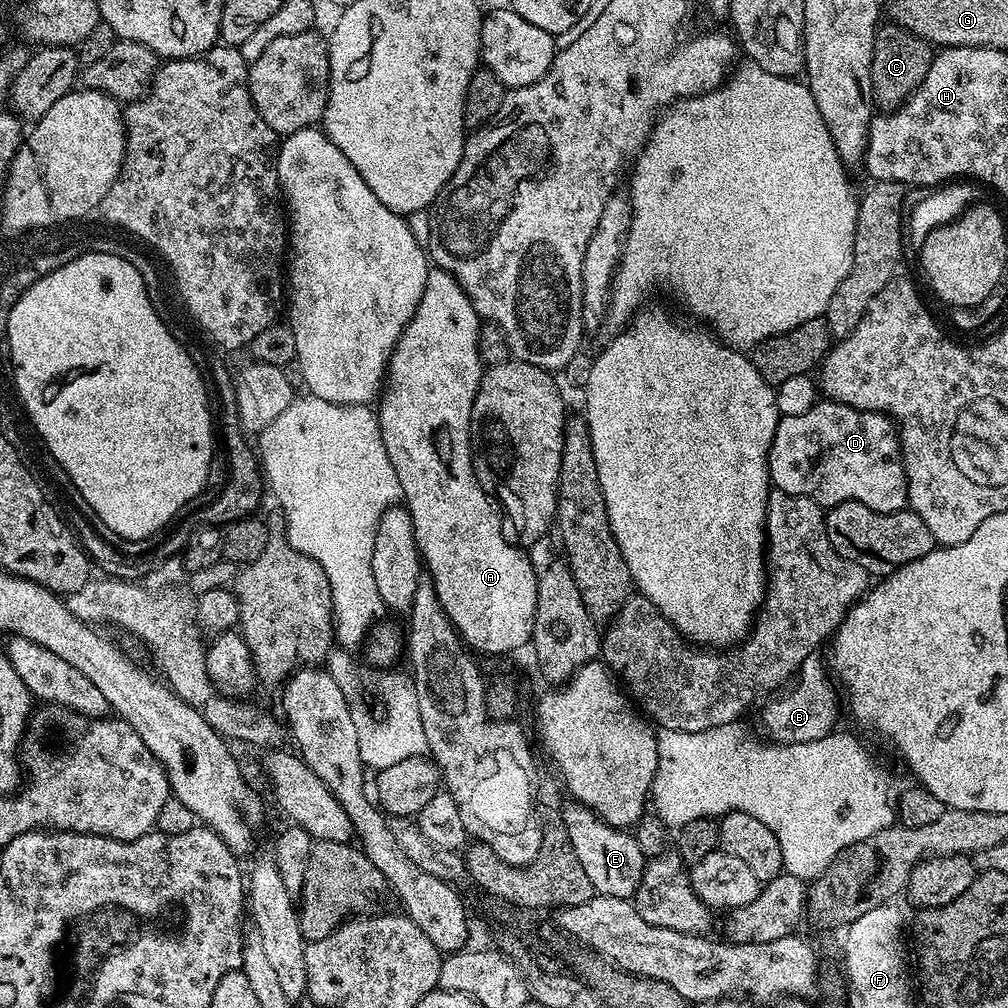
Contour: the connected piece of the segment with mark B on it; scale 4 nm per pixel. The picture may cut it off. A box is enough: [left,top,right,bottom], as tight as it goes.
[760,651,840,744]

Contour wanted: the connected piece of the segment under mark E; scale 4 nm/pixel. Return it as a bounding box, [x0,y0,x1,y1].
[562,803,646,900]

